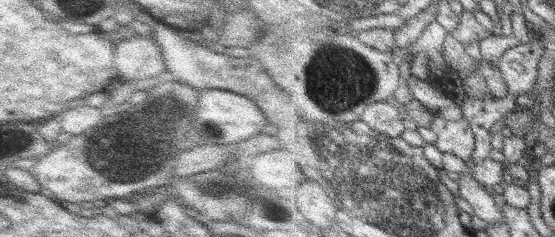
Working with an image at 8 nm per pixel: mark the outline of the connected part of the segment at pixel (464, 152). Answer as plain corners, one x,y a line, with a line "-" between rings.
436,117
429,127
436,133
438,139
435,145
443,154
455,154
466,162
475,154
478,141
467,117
461,121

